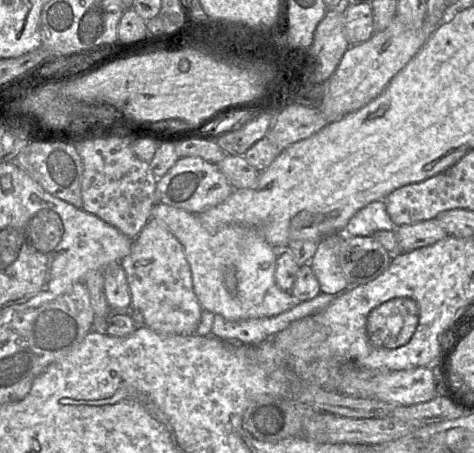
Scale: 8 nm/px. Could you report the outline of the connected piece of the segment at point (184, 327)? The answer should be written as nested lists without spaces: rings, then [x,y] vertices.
[[[150,218],[133,239],[131,251],[121,265],[126,272],[131,294],[129,308],[141,313],[142,326],[164,335],[195,333],[203,308],[194,292],[191,267],[184,247],[169,228]]]

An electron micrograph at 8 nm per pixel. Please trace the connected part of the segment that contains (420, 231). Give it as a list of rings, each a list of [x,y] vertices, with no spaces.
[[[436,218],[396,227],[395,232],[402,253],[432,245],[448,236]]]

